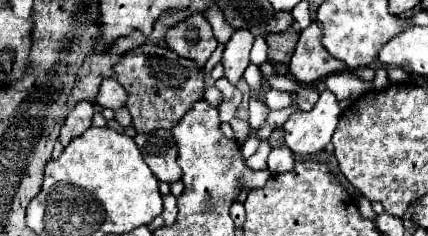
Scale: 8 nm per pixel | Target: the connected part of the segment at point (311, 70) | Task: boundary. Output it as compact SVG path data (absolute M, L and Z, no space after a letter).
M316 23L300 31L298 45L290 59L290 73L298 83L315 83L346 69L344 61L332 57L320 43L322 31Z

